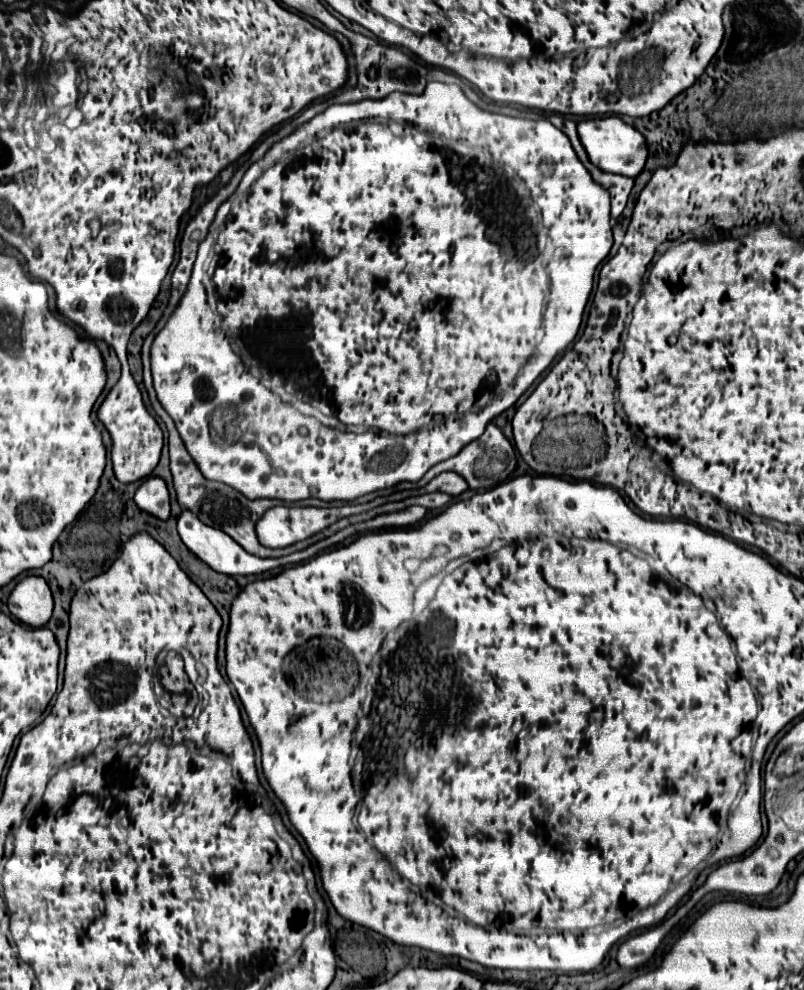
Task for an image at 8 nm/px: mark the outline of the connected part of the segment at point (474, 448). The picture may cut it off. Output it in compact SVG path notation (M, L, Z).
M488 424L484 430L484 436L480 436L480 440L474 440L472 444L468 444L468 448L464 448L464 452L456 454L456 456L452 456L452 460L444 460L444 462L436 464L436 468L430 468L430 478L438 476L440 472L452 470L452 472L458 472L468 482L468 488L486 490L486 488L492 488L500 482L504 482L514 472L514 468L516 468L516 454L514 454L512 444L504 438L504 434L500 432L498 426Z

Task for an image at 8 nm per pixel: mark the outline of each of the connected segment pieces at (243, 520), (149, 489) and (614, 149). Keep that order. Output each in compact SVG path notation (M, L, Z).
M144 380L146 384L146 390L150 394L150 402L152 402L152 408L154 412L164 420L166 428L168 428L168 434L170 434L170 470L172 470L172 476L174 476L174 488L176 488L176 494L178 494L178 502L182 508L188 508L192 510L204 524L208 526L214 526L214 528L220 528L222 532L226 532L228 536L232 536L246 552L250 554L256 554L256 556L262 556L262 558L274 558L274 556L286 556L290 554L294 548L286 548L286 550L272 550L272 548L266 548L262 544L258 544L258 538L256 538L256 532L254 532L254 526L256 522L260 520L260 516L272 508L272 506L278 506L278 504L296 504L296 502L284 502L284 500L248 500L246 496L242 496L240 492L236 492L234 488L222 484L222 482L212 482L212 480L206 480L202 476L202 472L198 470L196 462L192 460L192 456L188 454L172 418L166 414L166 410L162 408L162 404L158 402L156 394L154 394L154 386L152 386L152 380Z
M160 476L146 478L136 490L134 500L144 512L156 518L166 520L170 516L170 494L168 494L166 482Z
M602 116L602 118L582 120L582 122L578 122L578 136L590 156L590 162L596 168L610 172L610 174L630 176L630 178L636 178L642 172L646 156L648 156L646 140L636 128L632 128L618 116Z

